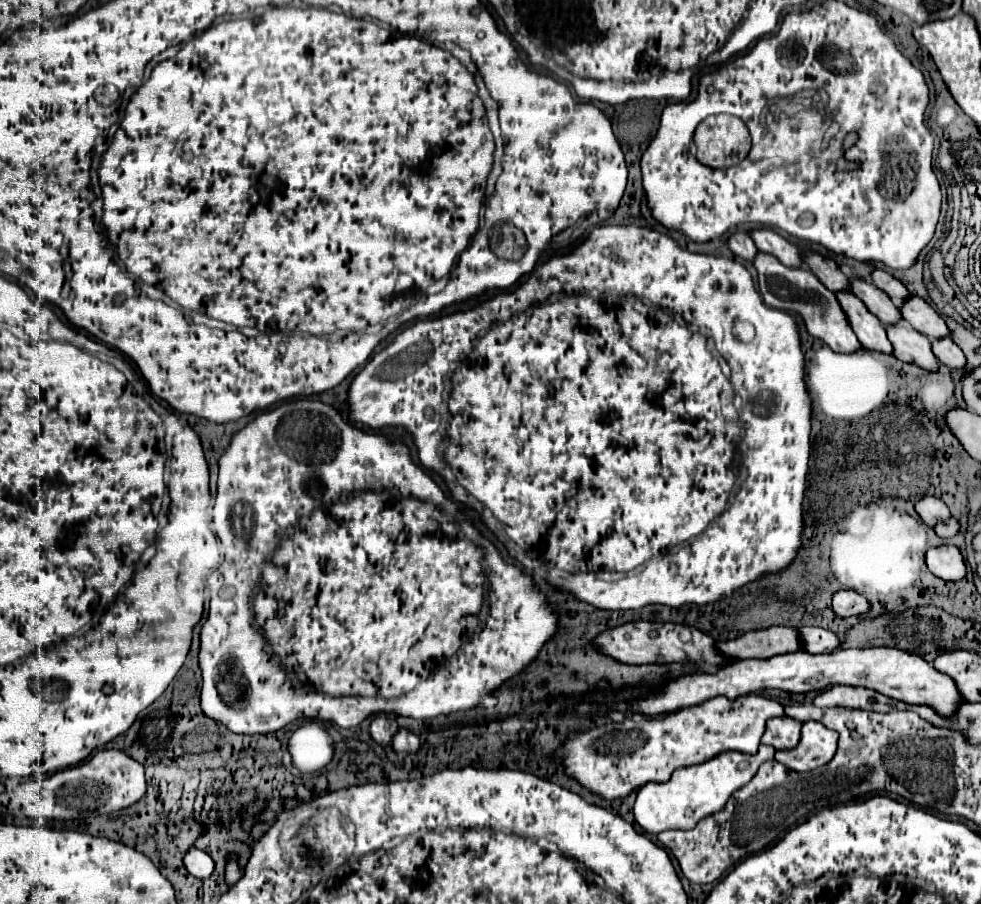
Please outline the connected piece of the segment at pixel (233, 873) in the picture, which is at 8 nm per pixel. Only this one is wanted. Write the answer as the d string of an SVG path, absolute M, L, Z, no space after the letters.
M229 856L227 868L225 868L225 880L227 880L227 884L229 884L229 886L235 884L235 882L239 880L239 876L241 876L241 870L239 870L239 866L237 866L237 858L235 858L235 856Z

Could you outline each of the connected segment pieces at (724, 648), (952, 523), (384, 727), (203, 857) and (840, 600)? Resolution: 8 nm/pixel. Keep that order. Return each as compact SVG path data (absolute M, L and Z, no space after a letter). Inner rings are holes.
M771 626L765 630L747 632L729 642L717 642L721 652L733 660L771 658L775 654L803 650L801 634L793 626Z
M951 518L951 520L945 520L943 524L937 524L935 526L935 532L941 536L941 538L953 538L957 532L959 532L959 522L955 520L955 518Z
M375 716L371 720L371 728L369 728L371 738L381 746L389 746L393 742L393 736L397 730L399 730L399 726L397 726L395 718L391 718L391 716Z
M191 848L191 850L185 854L183 862L185 862L187 872L189 872L191 876L195 876L195 878L201 878L201 880L207 878L207 876L211 876L211 872L213 872L213 868L215 868L213 858L211 858L207 852L199 850L199 848Z
M839 590L833 596L833 610L837 616L849 618L849 616L861 616L861 614L869 612L871 604L865 596L857 594L853 590Z

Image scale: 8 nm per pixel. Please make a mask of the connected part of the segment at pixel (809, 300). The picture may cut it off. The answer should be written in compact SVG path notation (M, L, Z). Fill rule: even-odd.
M759 252L755 256L753 266L757 268L761 296L769 306L773 306L777 310L797 314L803 320L807 332L811 336L823 340L833 352L853 354L853 352L861 350L861 342L857 340L839 300L835 298L835 294L831 290L827 290L819 282L819 278L809 268L787 268L781 262L777 262L775 258L771 258L769 254L763 254L763 252Z

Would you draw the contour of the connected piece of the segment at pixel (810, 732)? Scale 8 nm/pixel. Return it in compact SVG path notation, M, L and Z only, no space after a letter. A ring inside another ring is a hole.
M805 722L801 740L793 750L775 752L775 760L795 772L807 772L827 764L837 752L839 734L821 722Z

